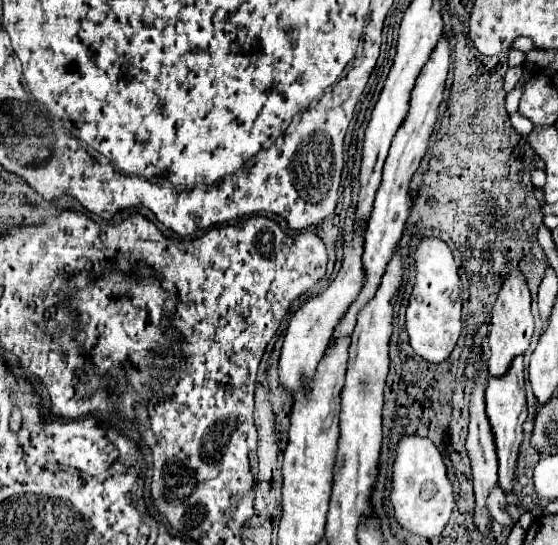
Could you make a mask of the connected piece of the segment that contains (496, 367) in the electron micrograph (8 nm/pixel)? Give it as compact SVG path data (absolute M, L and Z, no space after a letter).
M512 271L508 279L504 281L498 299L494 303L492 311L492 321L490 321L490 335L488 335L488 347L490 347L490 357L488 357L488 373L492 377L504 375L508 367L512 365L512 359L518 355L524 355L530 347L530 339L534 333L534 319L530 313L530 291L526 287L526 281L520 271Z

